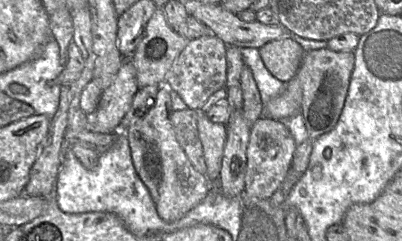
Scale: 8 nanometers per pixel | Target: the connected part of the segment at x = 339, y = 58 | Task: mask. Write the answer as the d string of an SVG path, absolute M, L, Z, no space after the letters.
M321 48L305 52L296 77L302 87L301 113L309 139L314 140L335 127L344 107L354 62L354 51L336 52Z

